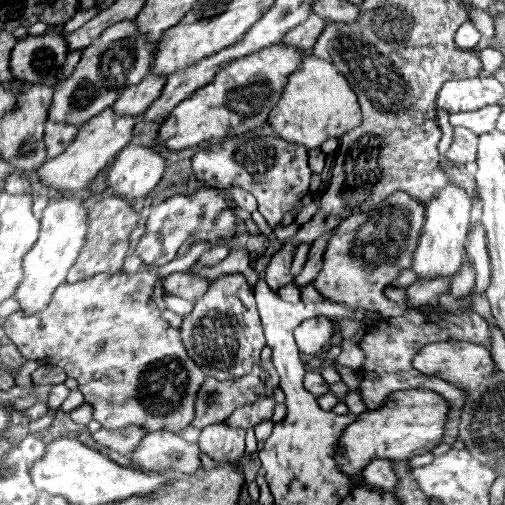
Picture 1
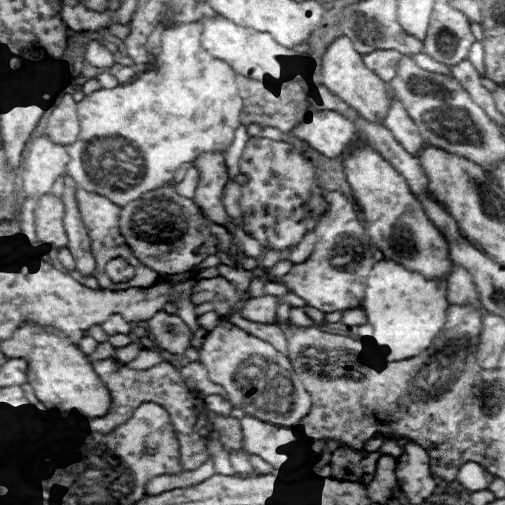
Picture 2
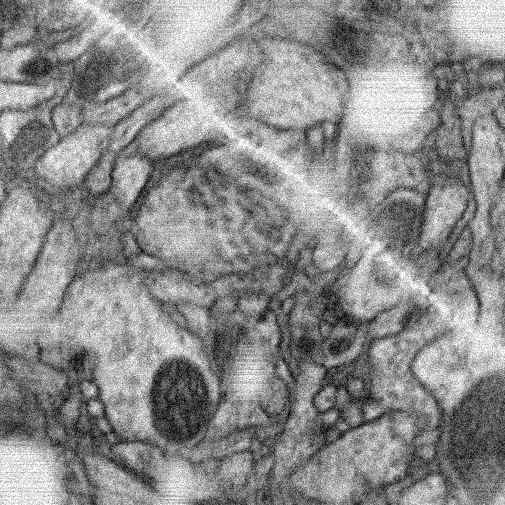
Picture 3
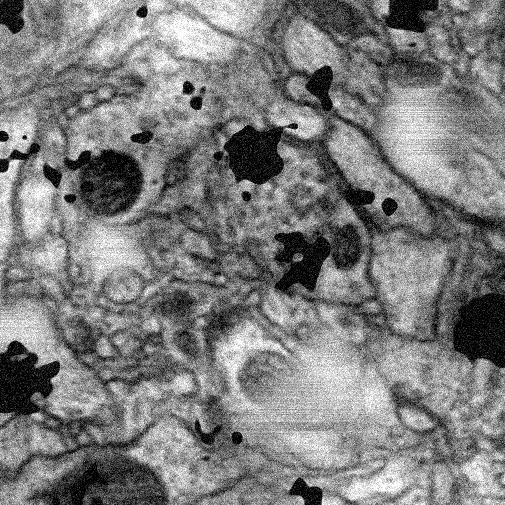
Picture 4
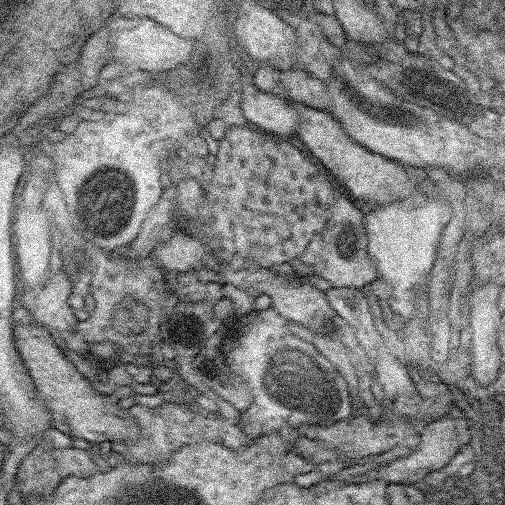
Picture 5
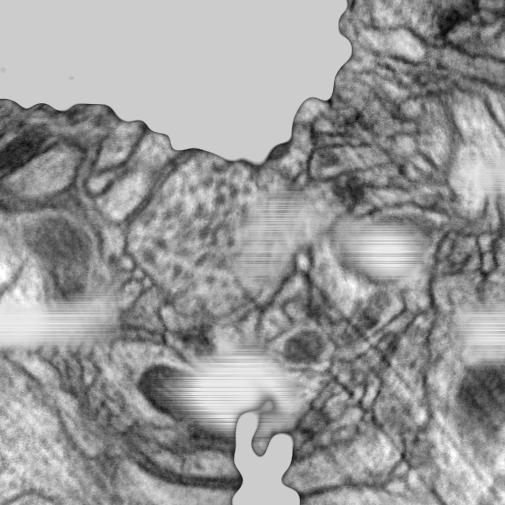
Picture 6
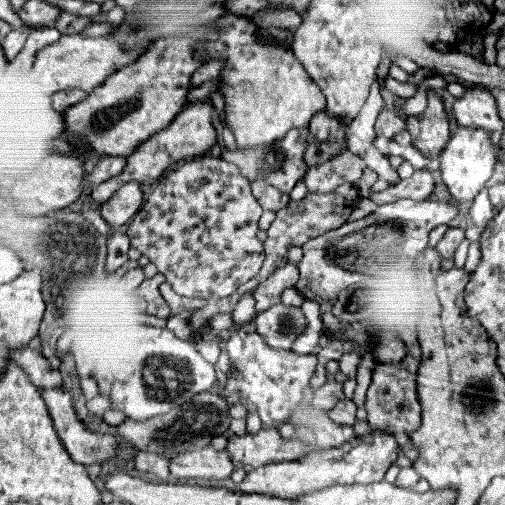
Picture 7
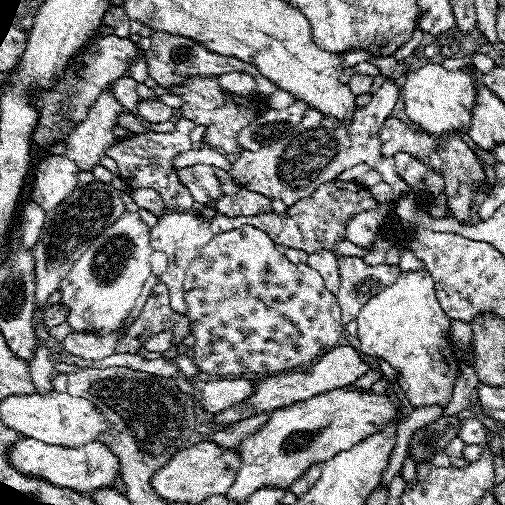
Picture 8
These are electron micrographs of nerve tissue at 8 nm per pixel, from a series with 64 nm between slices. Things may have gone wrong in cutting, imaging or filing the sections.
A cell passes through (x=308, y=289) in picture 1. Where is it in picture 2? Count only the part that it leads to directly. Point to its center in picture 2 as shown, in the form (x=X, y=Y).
(x=207, y=321)

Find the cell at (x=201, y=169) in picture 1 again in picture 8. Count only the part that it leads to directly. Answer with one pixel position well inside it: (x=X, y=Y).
(x=360, y=280)

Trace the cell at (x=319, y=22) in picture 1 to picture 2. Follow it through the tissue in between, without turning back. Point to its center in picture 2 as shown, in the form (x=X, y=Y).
(x=460, y=289)

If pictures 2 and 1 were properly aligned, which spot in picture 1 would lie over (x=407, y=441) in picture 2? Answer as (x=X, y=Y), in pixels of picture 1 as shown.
(x=435, y=98)

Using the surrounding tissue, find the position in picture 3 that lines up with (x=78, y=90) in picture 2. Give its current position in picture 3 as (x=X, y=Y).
(x=106, y=437)

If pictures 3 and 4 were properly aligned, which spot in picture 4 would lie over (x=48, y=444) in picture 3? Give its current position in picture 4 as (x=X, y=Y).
(x=43, y=57)

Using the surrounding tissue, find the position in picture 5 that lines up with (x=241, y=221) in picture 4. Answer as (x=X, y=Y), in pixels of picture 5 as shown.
(x=241, y=225)

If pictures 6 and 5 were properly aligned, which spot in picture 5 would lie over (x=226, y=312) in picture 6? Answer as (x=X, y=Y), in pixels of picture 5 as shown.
(x=207, y=249)

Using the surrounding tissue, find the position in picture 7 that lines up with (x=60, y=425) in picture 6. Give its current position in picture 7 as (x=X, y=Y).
(x=49, y=428)

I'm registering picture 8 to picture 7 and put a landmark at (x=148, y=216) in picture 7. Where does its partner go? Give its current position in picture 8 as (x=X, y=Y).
(x=237, y=361)

